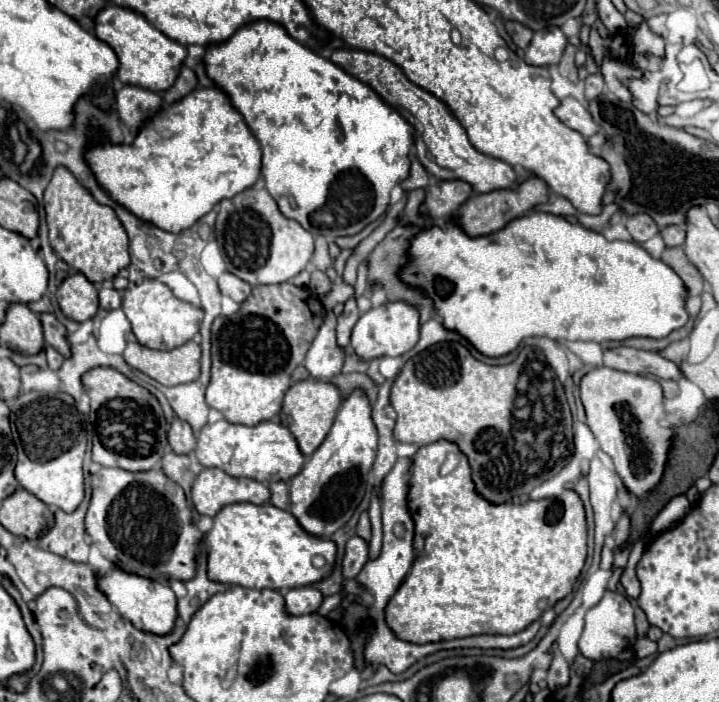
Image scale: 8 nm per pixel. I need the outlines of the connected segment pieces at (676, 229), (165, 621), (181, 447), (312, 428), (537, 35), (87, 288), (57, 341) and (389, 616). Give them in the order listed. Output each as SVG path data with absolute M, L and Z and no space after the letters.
M666 226L662 230L662 238L666 246L682 246L686 240L686 228L684 226Z
M118 568L104 574L98 582L98 588L108 596L108 600L118 608L122 618L130 620L138 630L150 632L156 636L166 636L174 630L178 608L176 608L176 594L162 582L154 582L148 578L142 578L138 574L128 574Z
M174 418L172 422L172 428L168 432L168 442L176 454L190 454L196 448L196 436L190 424L186 424L184 420L180 422L178 418Z
M302 380L290 386L290 390L284 396L284 404L282 404L282 422L290 428L290 432L294 434L294 438L300 444L300 450L310 456L326 438L326 434L332 428L336 410L342 404L342 394L340 390L332 384L332 382L322 382L322 380Z
M548 28L534 32L534 38L526 50L524 60L532 66L552 66L558 64L568 40L560 28Z
M70 274L60 284L56 300L60 304L60 310L76 322L86 322L88 318L94 318L100 308L98 288L88 282L84 274Z
M40 314L42 326L44 326L44 338L50 346L54 346L58 352L62 352L64 358L70 358L70 344L66 340L66 328L58 322L54 314Z
M438 440L428 446L420 446L420 450L414 456L414 472L410 478L410 510L416 522L416 536L414 536L414 548L418 554L418 560L414 562L410 574L398 588L398 592L392 596L392 600L386 606L386 622L392 628L392 632L414 644L426 644L426 642L440 642L440 640L452 640L452 638L466 638L474 634L516 634L530 626L534 620L540 618L546 610L550 610L558 600L568 596L574 590L574 584L584 568L588 546L586 546L586 512L582 506L582 500L576 490L564 490L562 496L544 498L544 500L526 500L522 504L490 504L488 500L482 500L478 496L472 476L470 476L470 464L468 458L460 452L460 448L454 442Z

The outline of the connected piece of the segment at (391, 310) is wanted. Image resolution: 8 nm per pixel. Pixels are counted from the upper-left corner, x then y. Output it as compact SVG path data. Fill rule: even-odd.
M402 300L386 302L378 308L368 310L360 316L352 332L352 350L364 358L380 358L380 356L402 356L406 354L420 338L420 312L416 306L410 306Z

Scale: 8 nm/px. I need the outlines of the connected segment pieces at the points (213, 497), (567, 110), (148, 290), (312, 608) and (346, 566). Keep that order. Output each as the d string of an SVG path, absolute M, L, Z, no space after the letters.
M204 468L196 476L192 486L194 508L210 518L214 518L228 504L236 502L264 504L268 500L270 500L268 486L250 478L228 476L220 468Z
M576 98L562 100L562 104L556 108L556 116L566 126L570 126L572 130L580 132L584 138L590 138L590 136L594 136L600 130L598 124L592 120L590 112L586 110L586 106L582 102L578 102Z
M146 278L144 282L130 286L124 290L122 296L122 310L126 312L130 324L132 324L132 332L136 336L136 340L146 346L146 348L154 348L154 350L172 350L178 348L182 344L186 344L188 340L194 338L194 334L198 332L200 324L202 324L202 310L178 300L172 290L162 284L160 280L154 278Z
M302 586L302 588L292 588L288 590L286 598L286 608L290 614L312 614L318 612L324 596L320 590L312 588L312 586Z
M352 536L346 544L346 554L342 560L342 572L344 578L356 578L358 572L368 562L368 544L360 536Z

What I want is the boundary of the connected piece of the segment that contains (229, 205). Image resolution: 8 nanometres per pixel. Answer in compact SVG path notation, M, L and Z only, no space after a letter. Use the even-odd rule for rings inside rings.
M248 188L242 194L222 200L216 216L216 242L226 268L252 286L282 284L306 268L314 252L314 238L296 220L288 220L266 188Z

